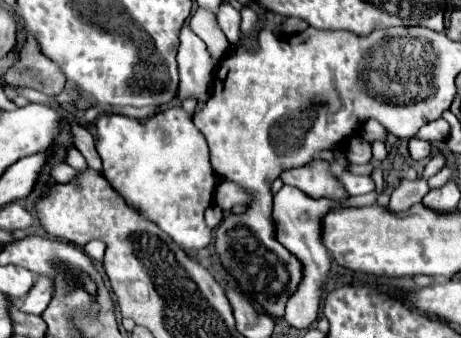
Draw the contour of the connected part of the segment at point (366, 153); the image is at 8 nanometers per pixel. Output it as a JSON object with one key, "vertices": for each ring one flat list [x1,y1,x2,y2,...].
{"vertices":[[352,138,348,142,348,160,352,164,366,164,372,160,372,146,364,138]]}

